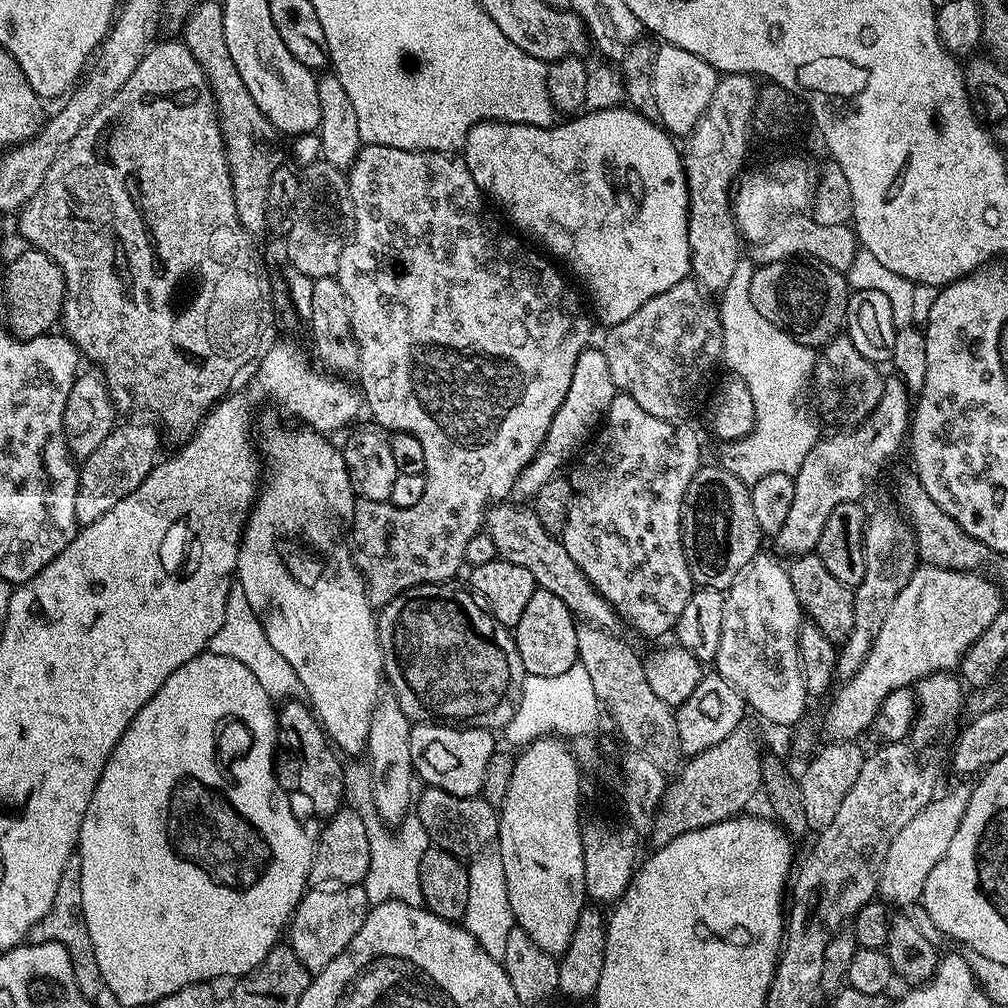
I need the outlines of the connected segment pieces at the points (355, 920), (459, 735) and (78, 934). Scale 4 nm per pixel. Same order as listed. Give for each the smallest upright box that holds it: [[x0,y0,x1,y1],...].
[[287,883,370,974],[410,722,498,796],[27,854,105,1001]]

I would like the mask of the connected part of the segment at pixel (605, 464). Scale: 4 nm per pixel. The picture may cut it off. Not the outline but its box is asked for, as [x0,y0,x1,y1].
[562,394,702,636]

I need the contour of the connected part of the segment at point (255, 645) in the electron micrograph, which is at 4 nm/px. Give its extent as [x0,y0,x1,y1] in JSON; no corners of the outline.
[207,586,301,698]

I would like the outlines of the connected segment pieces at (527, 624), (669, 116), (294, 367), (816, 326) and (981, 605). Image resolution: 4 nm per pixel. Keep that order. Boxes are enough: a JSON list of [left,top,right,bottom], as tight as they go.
[[514,588,578,676],[654,43,717,138],[255,340,362,434],[750,258,850,350],[824,563,1002,741]]

